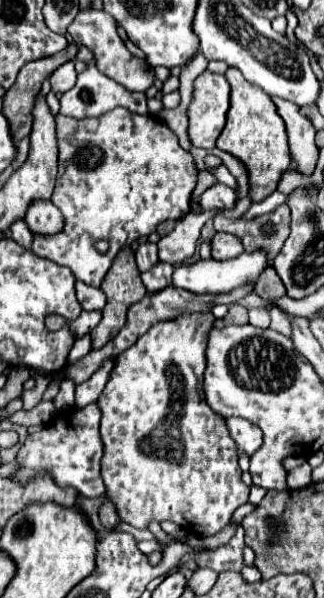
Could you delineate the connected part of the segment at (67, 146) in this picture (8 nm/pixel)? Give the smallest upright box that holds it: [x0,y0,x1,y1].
[31,107,197,287]

